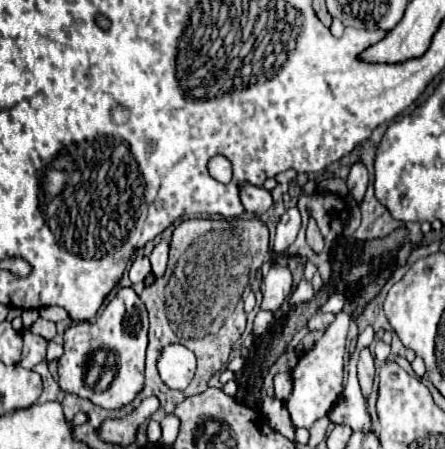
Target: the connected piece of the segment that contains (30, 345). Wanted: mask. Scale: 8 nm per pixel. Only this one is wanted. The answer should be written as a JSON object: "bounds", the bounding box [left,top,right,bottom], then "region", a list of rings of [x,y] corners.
{"bounds":[21,331,49,369],"region":[[[23,331],[23,359],[21,359],[21,367],[31,369],[33,365],[45,361],[45,351],[47,351],[47,343],[49,339],[41,337],[41,335],[33,335],[29,331]]]}

